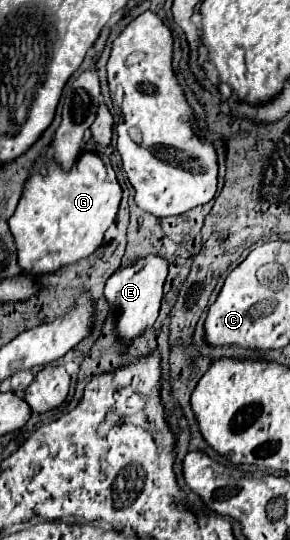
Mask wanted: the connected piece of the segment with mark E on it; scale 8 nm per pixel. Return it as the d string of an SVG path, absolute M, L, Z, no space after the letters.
M147 255L145 259L139 259L137 263L129 265L127 269L115 271L109 277L109 281L105 285L105 299L117 313L115 331L117 331L119 355L127 355L131 343L135 339L139 339L157 321L165 277L167 277L167 261L157 255Z

